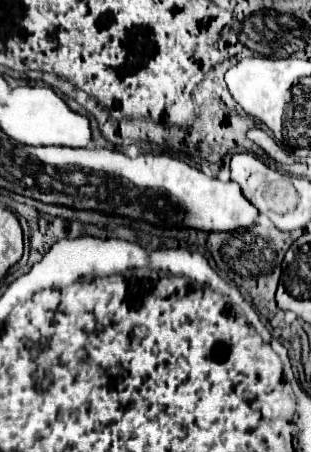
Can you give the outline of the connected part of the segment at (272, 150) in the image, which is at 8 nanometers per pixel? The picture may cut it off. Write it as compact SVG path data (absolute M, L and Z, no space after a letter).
M252 128L252 130L248 130L246 132L246 136L252 140L252 142L256 142L272 160L276 160L276 162L282 162L282 164L294 164L294 160L292 160L292 156L288 156L264 130L260 130L260 128Z

